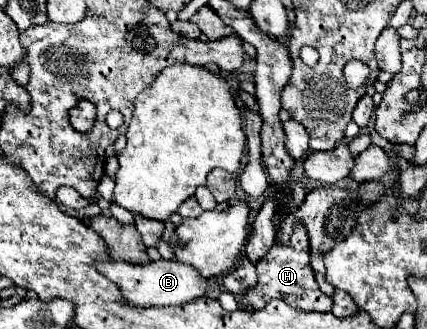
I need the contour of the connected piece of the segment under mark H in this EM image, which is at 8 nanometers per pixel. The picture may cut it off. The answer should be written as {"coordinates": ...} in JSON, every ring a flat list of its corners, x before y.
{"coordinates":[[295,222,289,246,277,246,275,250,269,250,269,254,265,254,265,258,261,258,255,266,259,274,255,288,247,290,245,294,237,294,237,300,241,302,243,308,257,310,263,308,269,300,279,298,303,312,331,312,333,300,319,290,315,274,309,266,309,234,305,226,301,226,301,222]]}

